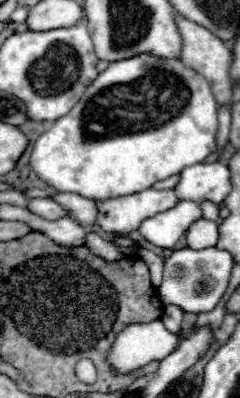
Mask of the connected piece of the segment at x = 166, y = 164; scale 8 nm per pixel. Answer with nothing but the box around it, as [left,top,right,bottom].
[31,53,217,201]

